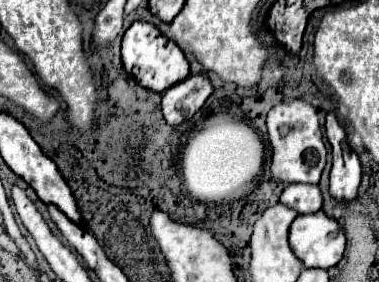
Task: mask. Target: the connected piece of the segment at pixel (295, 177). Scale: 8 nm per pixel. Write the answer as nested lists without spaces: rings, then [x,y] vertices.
[[[295,99],[293,103],[275,105],[267,115],[267,133],[273,147],[271,173],[275,179],[285,183],[309,183],[317,185],[325,167],[327,149],[323,143],[323,133],[319,129],[317,111],[311,103]]]

